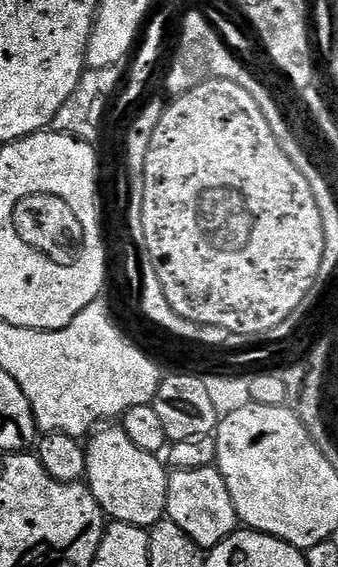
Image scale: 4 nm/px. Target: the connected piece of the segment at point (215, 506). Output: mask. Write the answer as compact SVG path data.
M215 465L206 469L182 469L169 474L166 515L167 518L174 521L174 525L178 525L178 529L182 529L182 533L186 533L186 537L193 539L201 549L211 549L218 546L221 541L238 530L234 501L230 501L230 489L226 489L226 481Z

